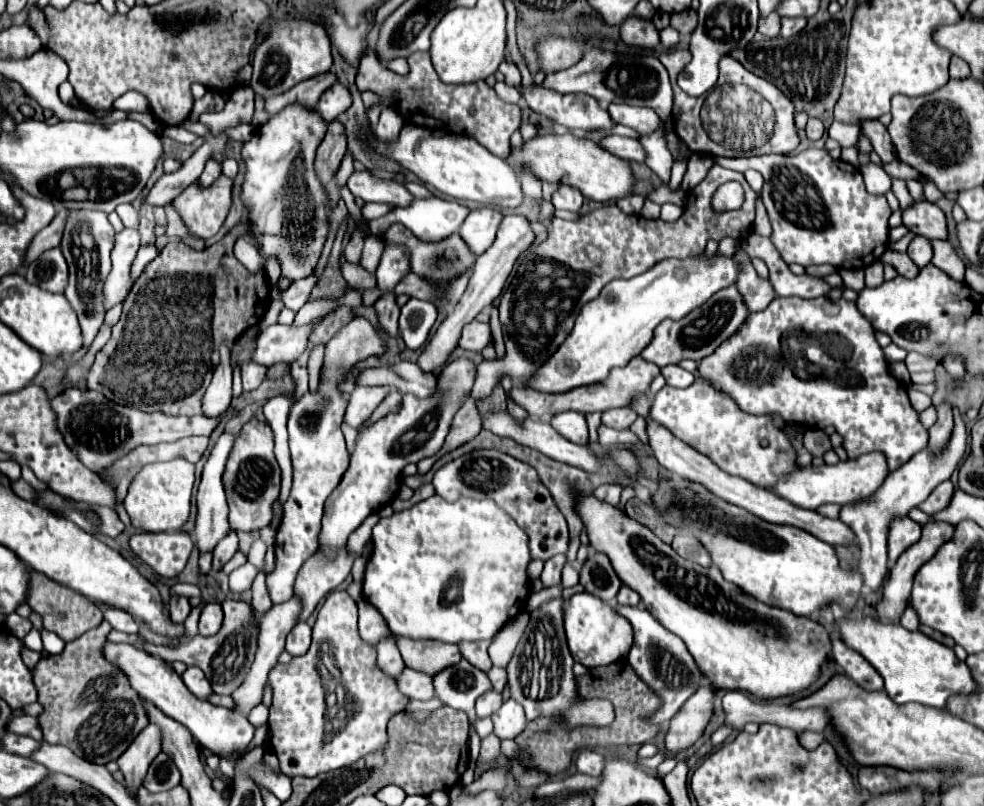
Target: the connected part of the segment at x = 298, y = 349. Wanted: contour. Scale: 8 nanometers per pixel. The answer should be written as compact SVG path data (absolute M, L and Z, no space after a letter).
M269 325L259 333L253 363L271 365L275 361L297 361L307 347L309 325L293 329L291 325Z

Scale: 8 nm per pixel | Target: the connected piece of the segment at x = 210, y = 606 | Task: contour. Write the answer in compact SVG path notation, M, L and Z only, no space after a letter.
M207 603L199 617L199 635L215 635L223 621L223 609L219 603Z

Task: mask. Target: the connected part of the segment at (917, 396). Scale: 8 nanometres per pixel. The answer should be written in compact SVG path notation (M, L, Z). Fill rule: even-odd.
M909 391L909 399L911 399L911 405L917 413L925 411L927 407L931 407L931 397L921 393L921 391Z

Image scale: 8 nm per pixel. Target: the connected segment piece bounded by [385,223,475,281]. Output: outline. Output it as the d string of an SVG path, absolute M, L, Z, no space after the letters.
M395 223L385 233L385 241L407 243L407 247L411 247L411 271L431 281L451 279L451 275L459 275L459 271L467 271L467 267L473 267L475 263L475 257L463 247L457 233L443 243L435 243L435 247L427 247L425 243L419 243L411 231Z

